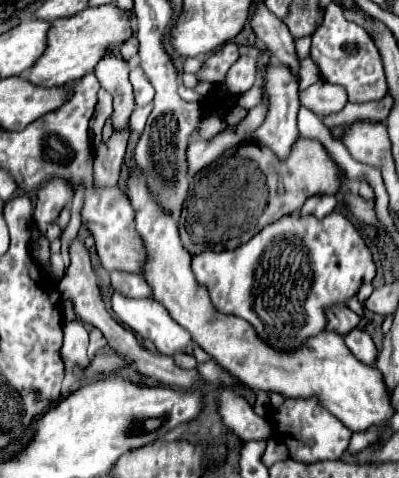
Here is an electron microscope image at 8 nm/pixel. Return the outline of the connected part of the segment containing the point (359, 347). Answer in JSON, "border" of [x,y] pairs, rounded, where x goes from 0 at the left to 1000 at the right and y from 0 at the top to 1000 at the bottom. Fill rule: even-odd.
{"border":[[[900,686],[880,690],[880,695],[865,703],[865,720],[870,720],[870,728],[880,732],[880,741],[885,741],[900,757],[910,757],[910,762],[935,762],[940,741],[945,741],[945,728],[940,728],[930,703],[925,703],[915,690],[900,690]]]}

